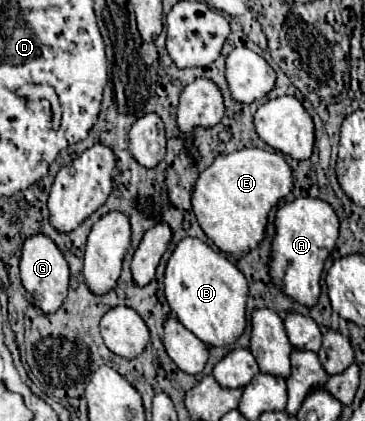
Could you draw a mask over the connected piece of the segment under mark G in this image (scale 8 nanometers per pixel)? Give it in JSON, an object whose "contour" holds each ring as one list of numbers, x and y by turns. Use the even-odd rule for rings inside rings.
{"contour":[[37,234,29,240,25,240,23,244,23,254,21,254,21,284,23,288,33,296,33,304,45,312,45,314,53,314,61,308,63,300,67,298,67,284,69,284,69,266,65,262,65,258,61,256,59,248,55,246,55,242,43,234]]}

